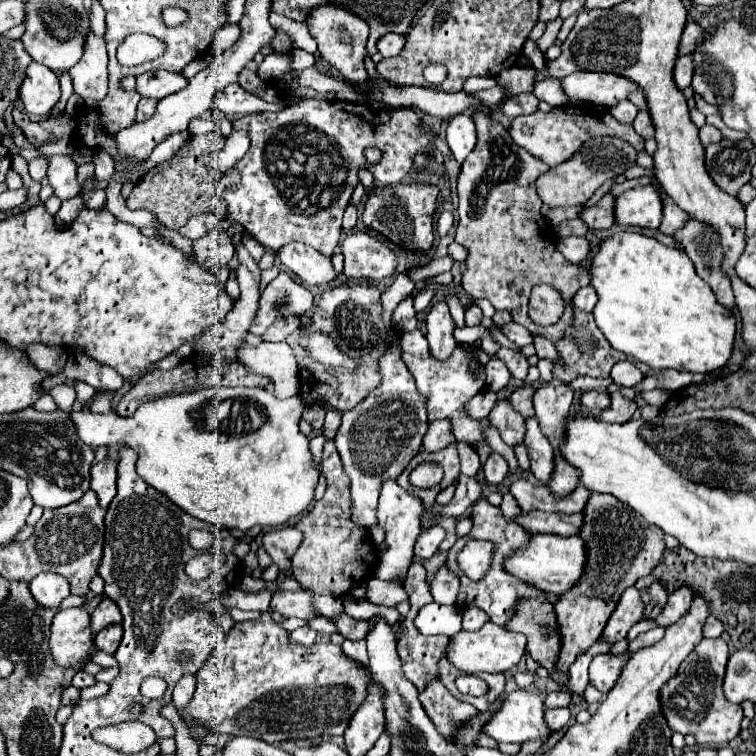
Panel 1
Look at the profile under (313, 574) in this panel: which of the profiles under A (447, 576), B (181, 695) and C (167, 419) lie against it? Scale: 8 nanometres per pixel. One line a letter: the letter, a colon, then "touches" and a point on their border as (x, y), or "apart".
A: apart
B: apart
C: touches (301, 515)

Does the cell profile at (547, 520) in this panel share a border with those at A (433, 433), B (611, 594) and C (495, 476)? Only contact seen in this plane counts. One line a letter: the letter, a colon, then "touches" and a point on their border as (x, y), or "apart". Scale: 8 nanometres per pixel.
A: apart
B: touches (581, 523)
C: apart

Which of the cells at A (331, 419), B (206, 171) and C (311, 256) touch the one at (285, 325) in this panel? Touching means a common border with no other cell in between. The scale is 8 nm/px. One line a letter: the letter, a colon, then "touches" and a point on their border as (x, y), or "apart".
A: apart
B: apart
C: apart

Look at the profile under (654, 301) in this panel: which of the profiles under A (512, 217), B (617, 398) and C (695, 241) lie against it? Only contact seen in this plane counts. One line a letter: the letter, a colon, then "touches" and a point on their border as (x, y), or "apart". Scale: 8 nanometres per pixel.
A: touches (590, 274)
B: apart
C: touches (704, 280)

